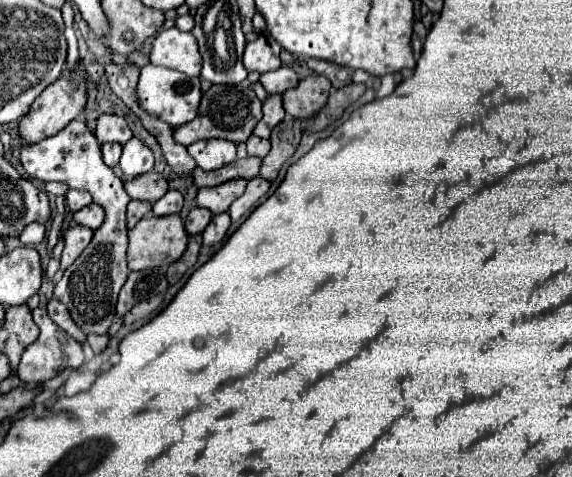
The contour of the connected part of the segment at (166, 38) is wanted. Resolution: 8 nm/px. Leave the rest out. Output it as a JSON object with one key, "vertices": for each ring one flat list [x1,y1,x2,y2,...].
{"vertices":[[177,27,161,31,153,39,151,63,181,71,189,77,199,77,203,59,199,55,199,47,191,33,183,33]]}

